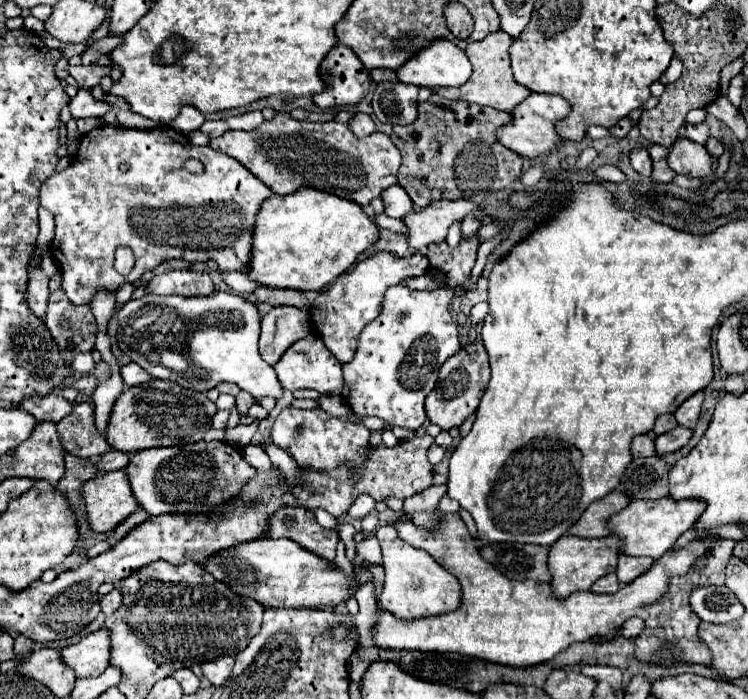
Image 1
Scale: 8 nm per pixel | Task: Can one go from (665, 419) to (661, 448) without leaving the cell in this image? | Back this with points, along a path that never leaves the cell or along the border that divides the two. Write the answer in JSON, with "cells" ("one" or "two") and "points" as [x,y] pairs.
{"cells":"two","points":[[658,436],[671,432],[672,430],[674,430],[674,428],[676,428],[676,426],[679,425]]}

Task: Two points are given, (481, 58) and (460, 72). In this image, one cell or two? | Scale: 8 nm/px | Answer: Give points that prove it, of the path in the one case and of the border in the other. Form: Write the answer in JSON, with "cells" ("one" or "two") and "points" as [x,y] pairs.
{"cells":"two","points":[[433,89],[435,87],[462,86],[462,84],[465,84],[470,79],[472,65],[466,54],[464,54],[463,49]]}

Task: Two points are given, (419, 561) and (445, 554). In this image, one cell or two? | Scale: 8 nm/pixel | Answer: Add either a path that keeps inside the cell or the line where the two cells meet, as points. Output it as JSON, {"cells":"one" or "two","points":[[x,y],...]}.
{"cells":"two","points":[[458,579],[453,574],[450,574],[441,564],[438,564],[436,559],[430,556],[428,552],[415,546],[410,546],[410,544],[402,540]]}

